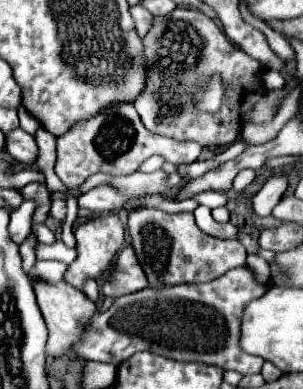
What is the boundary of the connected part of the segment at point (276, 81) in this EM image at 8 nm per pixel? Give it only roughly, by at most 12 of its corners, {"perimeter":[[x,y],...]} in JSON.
{"perimeter":[[265,71],[263,83],[281,89],[285,77],[277,71]]}

